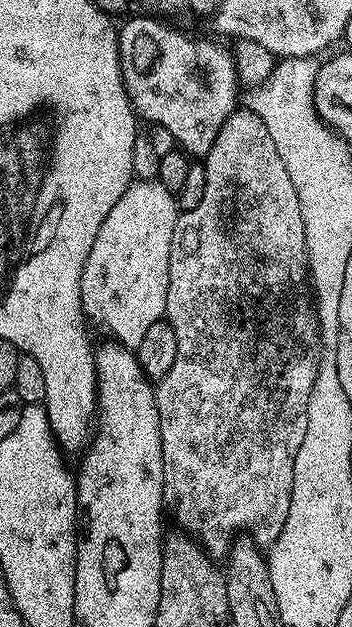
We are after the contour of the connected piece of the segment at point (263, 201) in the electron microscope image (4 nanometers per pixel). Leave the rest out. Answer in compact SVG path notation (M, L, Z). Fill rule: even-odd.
M239 105L220 125L220 133L210 152L204 157L206 184L204 197L200 205L191 211L182 211L172 233L172 253L168 265L168 301L166 302L166 322L172 325L176 333L176 361L168 369L168 377L157 380L156 405L160 417L160 441L162 442L162 460L164 461L164 485L162 498L165 506L174 514L181 530L195 540L199 547L215 561L229 556L230 544L245 533L258 544L259 548L273 547L284 521L288 517L288 505L292 501L292 477L296 465L296 453L308 433L308 397L312 397L314 382L318 376L320 358L320 328L315 308L298 290L308 279L306 266L306 242L304 241L304 217L300 214L300 197L296 197L296 185L276 153L272 137L260 117L249 106Z

